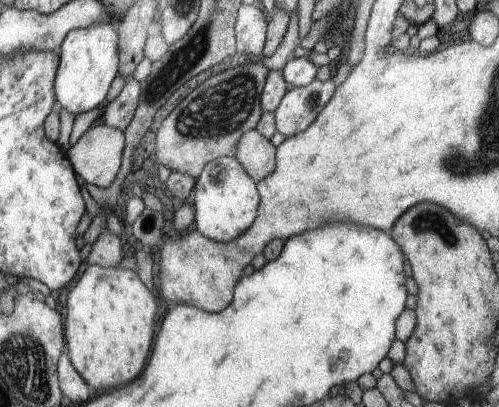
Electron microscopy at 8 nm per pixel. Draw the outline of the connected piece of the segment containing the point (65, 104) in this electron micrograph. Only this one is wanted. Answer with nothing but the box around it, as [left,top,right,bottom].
[53,23,118,116]

